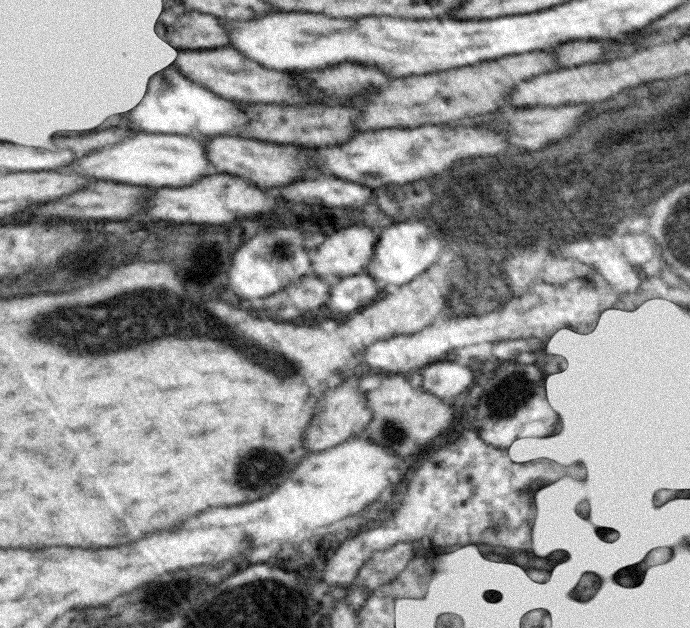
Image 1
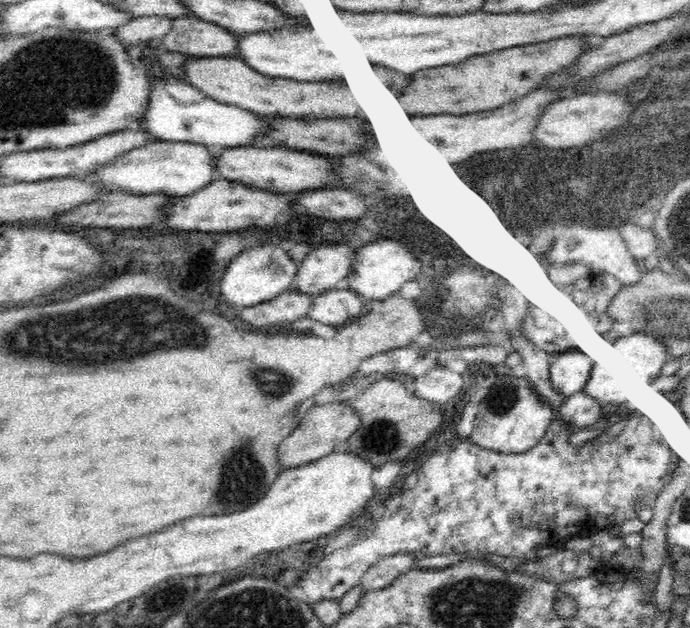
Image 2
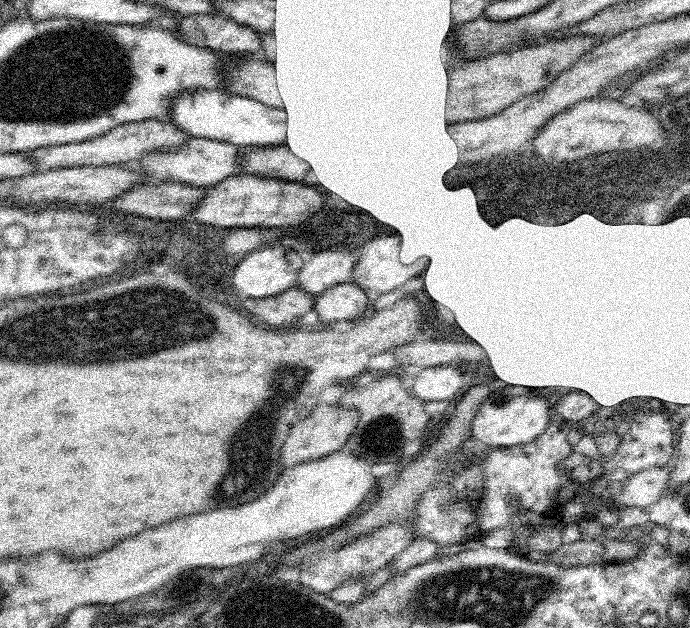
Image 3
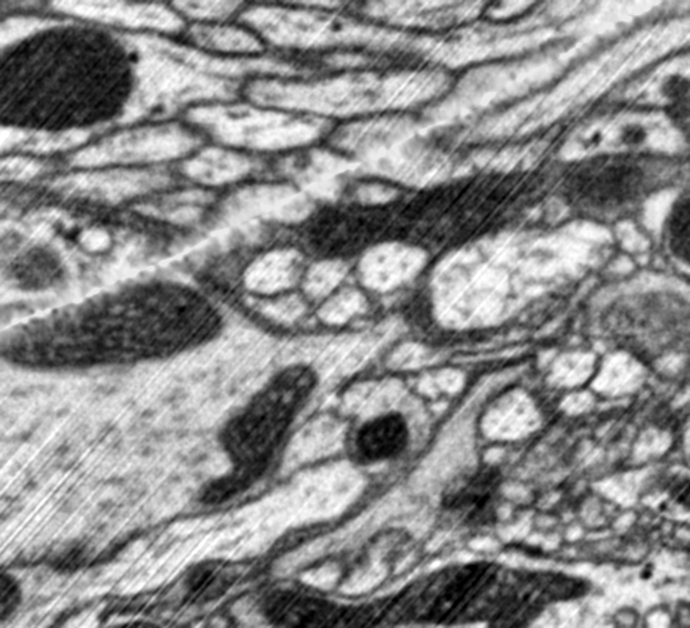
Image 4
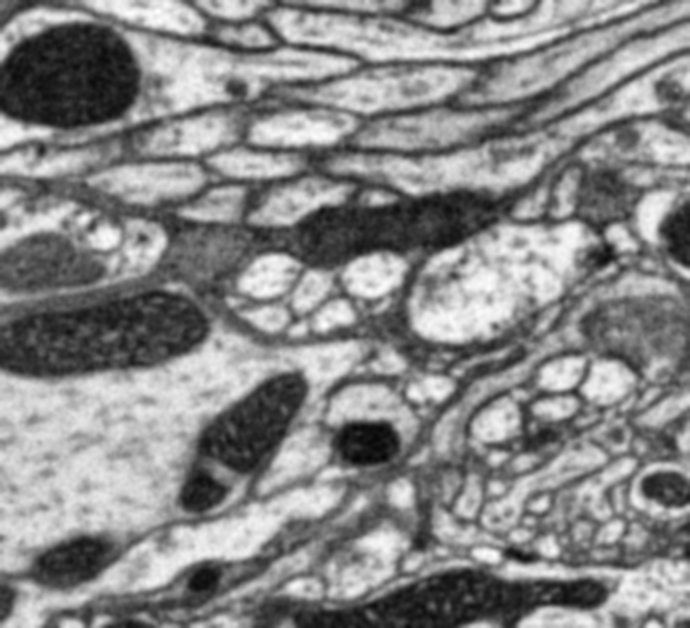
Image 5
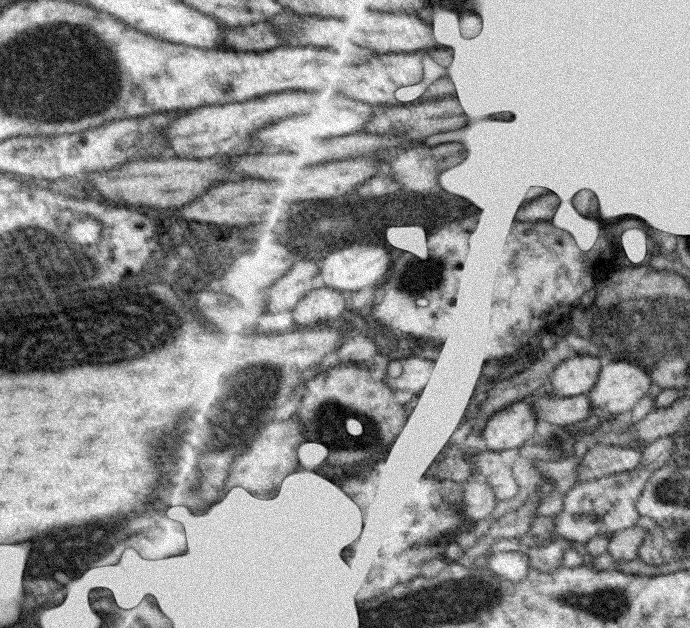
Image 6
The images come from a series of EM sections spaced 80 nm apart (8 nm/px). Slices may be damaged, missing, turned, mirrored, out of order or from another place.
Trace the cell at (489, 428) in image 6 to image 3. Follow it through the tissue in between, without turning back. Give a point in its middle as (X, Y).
(514, 416)

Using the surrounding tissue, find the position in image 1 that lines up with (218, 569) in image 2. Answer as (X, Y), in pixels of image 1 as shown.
(228, 561)

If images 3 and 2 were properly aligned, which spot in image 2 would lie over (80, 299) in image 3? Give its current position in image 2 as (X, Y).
(68, 309)

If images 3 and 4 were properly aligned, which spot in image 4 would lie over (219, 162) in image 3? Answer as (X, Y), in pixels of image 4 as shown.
(212, 166)

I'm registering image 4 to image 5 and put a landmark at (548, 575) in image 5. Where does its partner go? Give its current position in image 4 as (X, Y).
(555, 572)

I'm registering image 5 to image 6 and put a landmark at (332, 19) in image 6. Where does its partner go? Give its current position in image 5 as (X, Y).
(342, 18)

